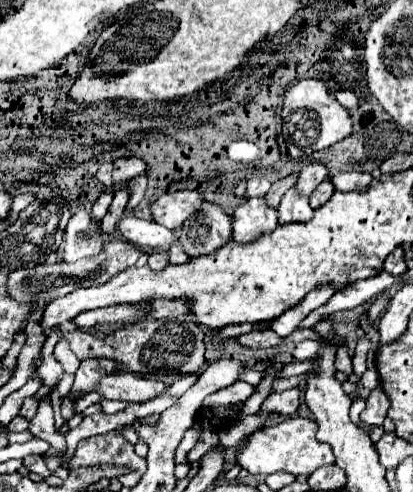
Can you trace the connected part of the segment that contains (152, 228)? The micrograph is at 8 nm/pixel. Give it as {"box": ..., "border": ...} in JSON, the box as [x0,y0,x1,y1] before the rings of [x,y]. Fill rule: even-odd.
{"box":[117,215,175,251],"border":[[[123,215],[117,231],[131,243],[145,247],[147,251],[167,251],[175,241],[175,233],[159,223],[143,221],[133,215]]]}

